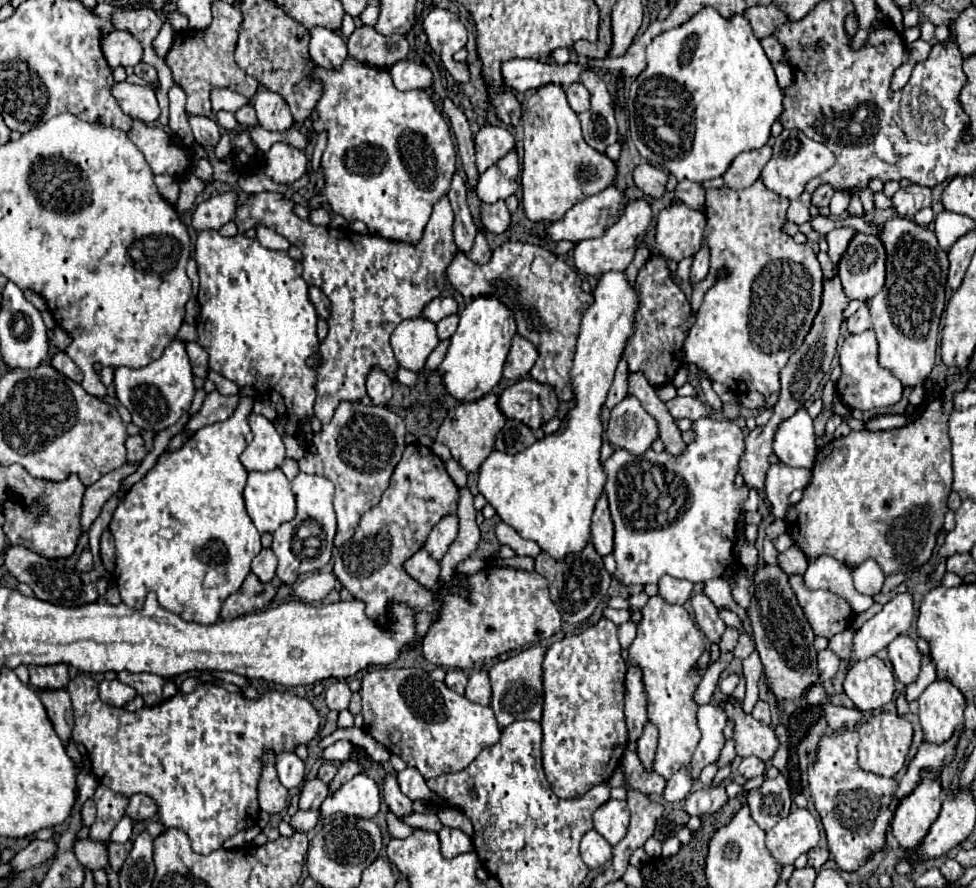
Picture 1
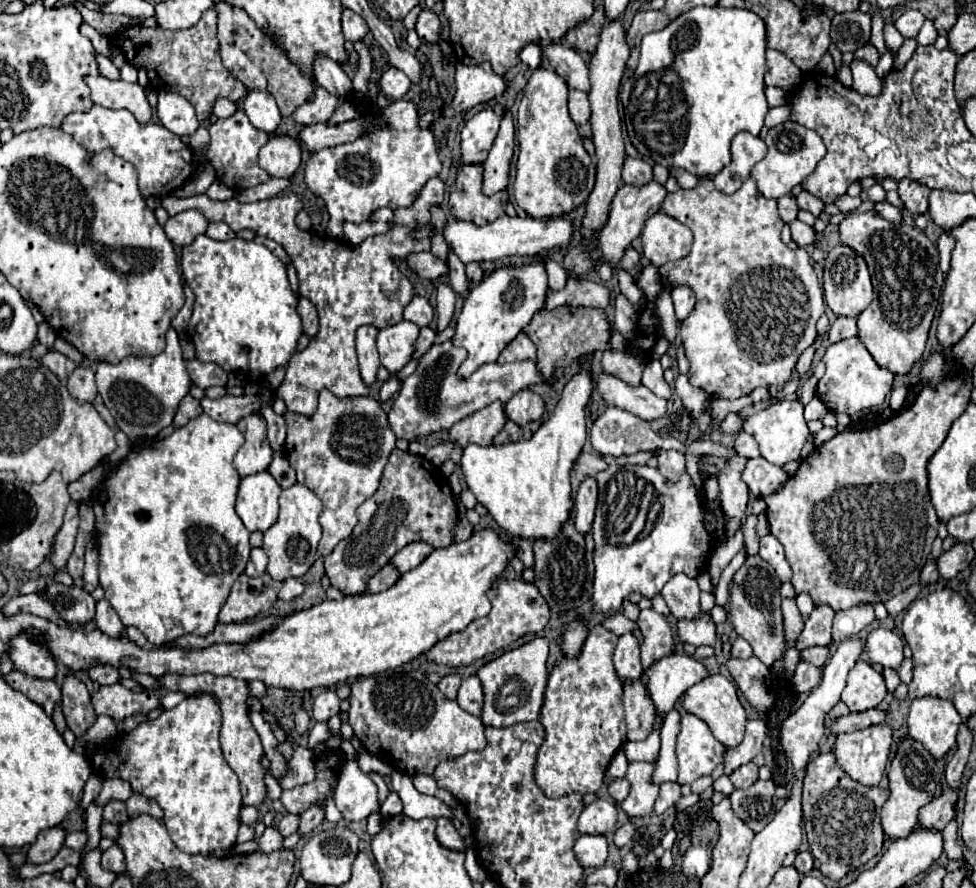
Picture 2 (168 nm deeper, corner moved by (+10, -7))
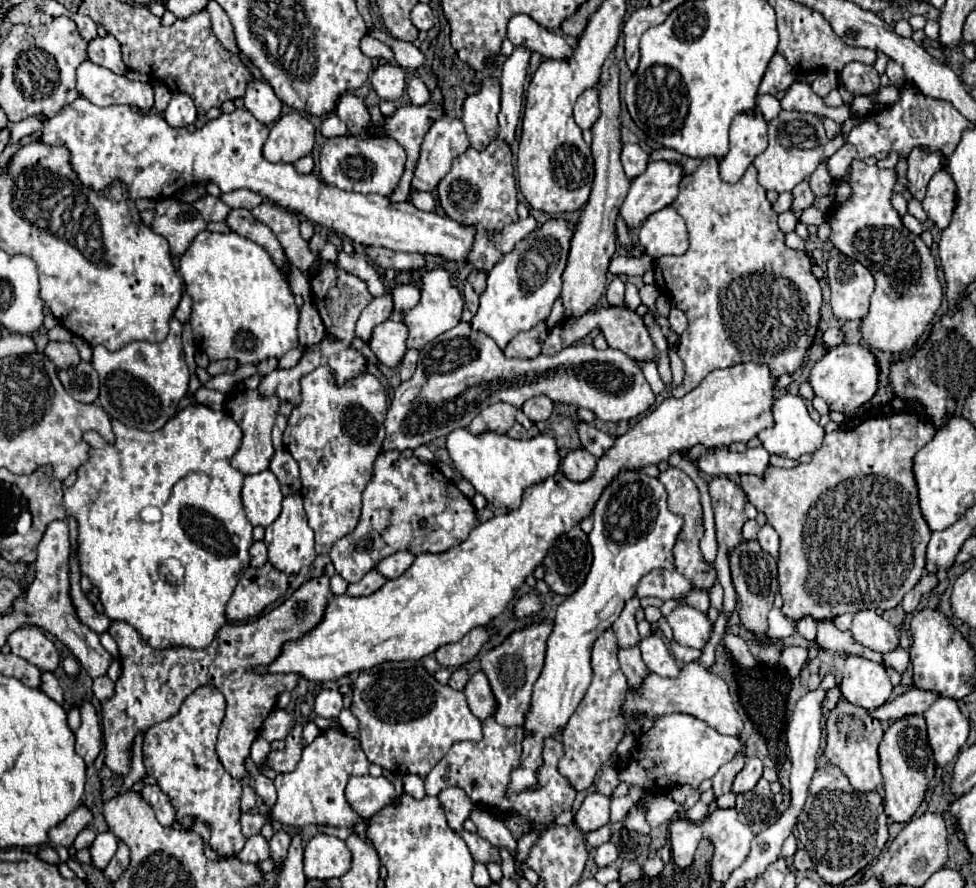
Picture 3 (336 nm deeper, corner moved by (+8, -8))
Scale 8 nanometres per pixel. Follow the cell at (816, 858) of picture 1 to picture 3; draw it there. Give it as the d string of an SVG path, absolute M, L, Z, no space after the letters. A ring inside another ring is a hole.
M798 850L798 852L792 856L792 862L794 862L794 868L800 870L800 872L806 872L806 870L814 868L814 862L810 860L810 856L808 856L806 850Z

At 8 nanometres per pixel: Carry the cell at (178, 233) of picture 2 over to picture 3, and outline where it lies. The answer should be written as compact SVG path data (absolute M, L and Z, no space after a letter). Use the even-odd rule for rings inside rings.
M166 198L158 200L154 210L156 216L152 222L152 230L162 234L168 240L170 250L178 256L186 252L186 248L190 246L194 236L198 236L198 232L206 230L206 222L198 214L198 210L188 202L180 204L178 200Z

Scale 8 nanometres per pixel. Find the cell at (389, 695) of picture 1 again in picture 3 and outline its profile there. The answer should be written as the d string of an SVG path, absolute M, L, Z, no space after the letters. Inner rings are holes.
M386 662L360 672L358 680L354 682L350 710L360 720L360 744L368 762L378 764L394 774L418 774L420 778L424 778L446 756L452 744L460 740L472 742L482 740L480 720L470 712L464 694L452 690L448 684L446 686L438 684L436 678L422 666L406 666L404 662L400 664Z

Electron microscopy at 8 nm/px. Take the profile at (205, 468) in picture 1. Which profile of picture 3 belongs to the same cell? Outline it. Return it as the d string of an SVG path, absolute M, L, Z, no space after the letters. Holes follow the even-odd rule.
M190 404L180 414L170 418L162 430L156 430L156 432L144 432L144 430L138 430L138 428L126 428L118 420L112 420L112 430L116 434L116 442L114 444L104 442L98 434L86 434L84 436L84 440L94 450L90 454L90 460L84 466L78 468L76 484L64 490L66 512L76 516L76 520L78 520L78 544L80 544L78 546L78 560L80 560L80 570L82 570L82 574L86 574L90 578L90 582L94 586L100 588L100 600L104 604L104 614L110 620L122 620L122 622L128 622L130 626L134 626L152 648L172 648L172 646L206 648L214 640L218 628L222 628L226 624L226 618L224 618L226 602L230 600L230 596L232 596L232 592L234 592L234 588L236 588L236 584L240 580L240 574L250 566L250 554L248 552L250 552L250 546L254 542L252 540L252 524L244 516L244 508L242 508L242 500L240 500L244 474L238 472L236 468L232 468L232 464L230 464L234 452L238 452L238 444L242 444L242 430L238 428L238 424L234 424L230 414L212 410L212 408L202 406L202 404ZM168 558L178 558L182 562L182 566L184 566L184 580L180 584L168 584L166 580L162 580L158 576L160 564L164 564L164 560L168 560Z

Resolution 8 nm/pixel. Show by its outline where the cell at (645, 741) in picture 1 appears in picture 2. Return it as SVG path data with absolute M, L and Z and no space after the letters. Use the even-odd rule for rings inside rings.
M642 679L624 681L624 715L630 741L644 741L654 725L656 707Z

